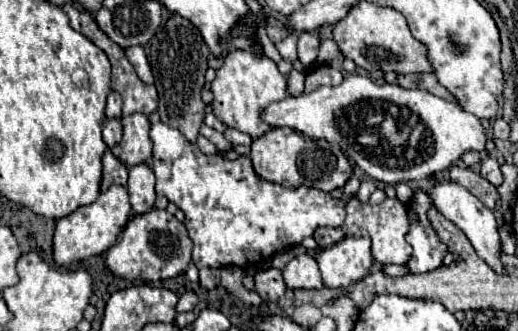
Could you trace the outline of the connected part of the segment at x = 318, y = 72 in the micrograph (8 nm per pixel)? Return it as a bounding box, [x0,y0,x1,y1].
[305,65,345,93]

